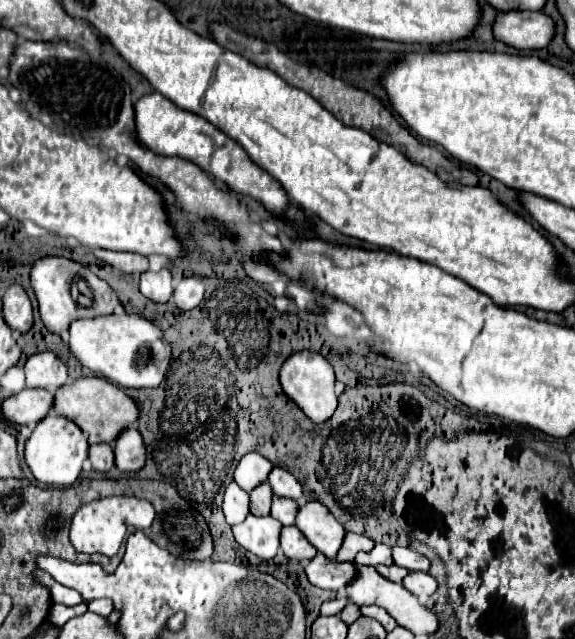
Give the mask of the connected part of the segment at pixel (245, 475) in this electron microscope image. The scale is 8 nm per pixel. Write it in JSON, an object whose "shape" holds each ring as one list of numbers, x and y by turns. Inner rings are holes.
{"shape":[[249,452,249,454,245,454,245,456,239,460,233,478,235,478,235,482,237,482,245,492,251,492,257,484,261,484,261,482,267,480,271,468,273,468,273,464,271,464,265,456,257,454,257,452]]}

